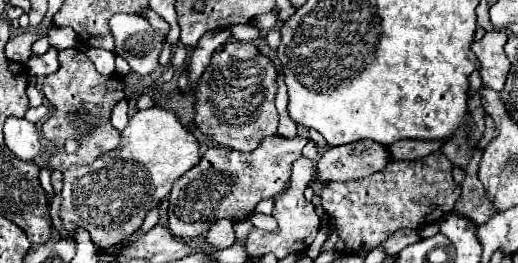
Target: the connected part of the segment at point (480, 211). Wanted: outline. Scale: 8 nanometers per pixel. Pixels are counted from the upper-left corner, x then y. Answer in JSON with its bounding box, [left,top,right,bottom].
[454,146,496,224]

